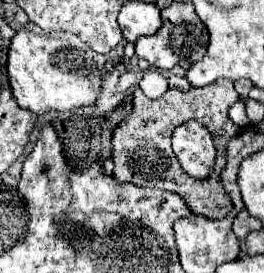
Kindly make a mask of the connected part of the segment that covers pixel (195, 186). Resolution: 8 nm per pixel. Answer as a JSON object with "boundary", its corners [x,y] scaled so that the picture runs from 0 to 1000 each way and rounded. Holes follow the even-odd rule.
{"boundary":[[[826,289],[780,319],[750,319],[712,341],[689,341],[682,326],[636,326],[606,363],[561,363],[545,333],[515,319],[508,326],[508,399],[492,429],[470,436],[439,465],[432,502],[424,502],[424,582],[432,582],[439,663],[508,670],[530,685],[591,685],[621,700],[659,700],[720,751],[727,780],[750,780],[795,802],[848,802],[879,766],[879,736],[833,678],[833,626],[856,604],[864,524],[894,495],[909,495],[909,465],[864,429],[871,385],[886,385],[902,363],[909,355],[871,289]],[[720,436],[765,451],[811,509],[818,597],[811,597],[803,641],[788,641],[780,656],[735,656],[705,626],[689,626],[652,553],[652,531],[644,531],[652,480]]]}

